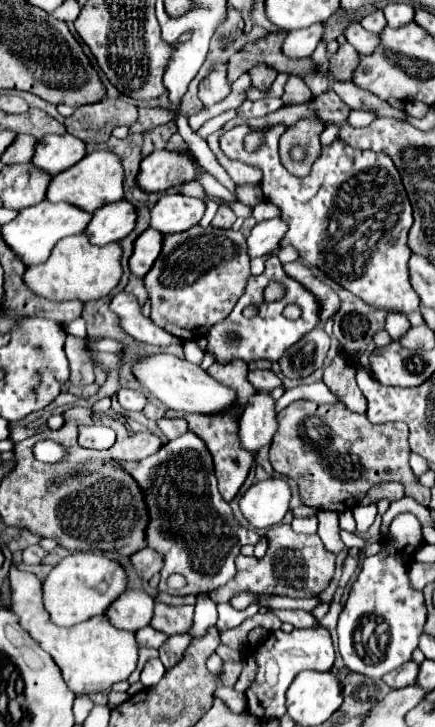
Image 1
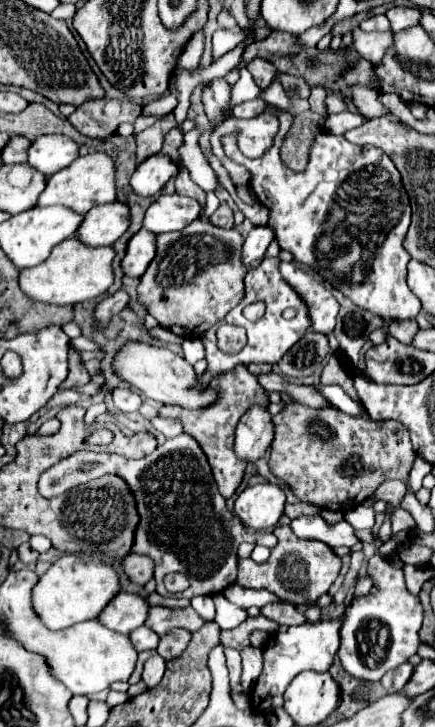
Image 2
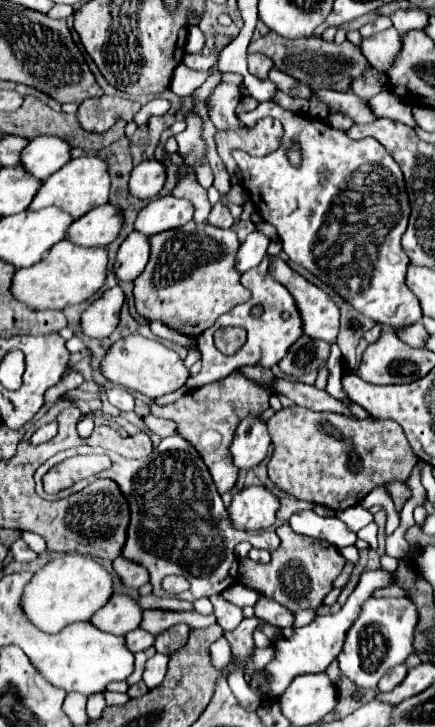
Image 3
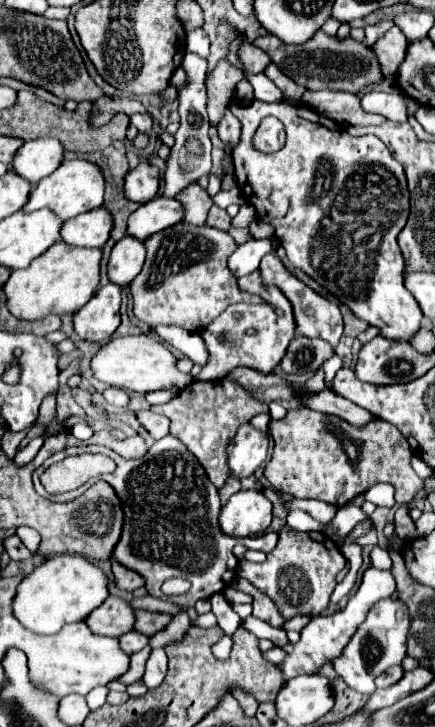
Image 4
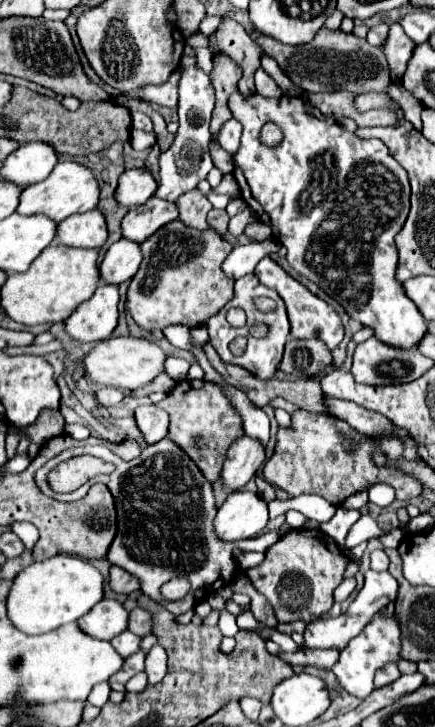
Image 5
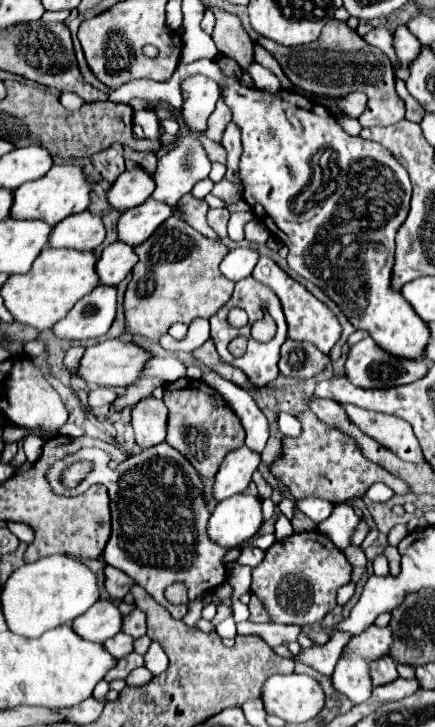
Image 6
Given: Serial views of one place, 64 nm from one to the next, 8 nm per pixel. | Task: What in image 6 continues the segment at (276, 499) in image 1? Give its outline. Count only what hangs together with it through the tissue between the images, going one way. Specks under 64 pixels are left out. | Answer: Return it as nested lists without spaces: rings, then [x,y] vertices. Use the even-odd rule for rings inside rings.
[[[236,494],[228,500],[222,500],[210,520],[208,520],[208,538],[214,544],[224,548],[238,548],[242,542],[250,540],[262,524],[260,498],[248,494]]]

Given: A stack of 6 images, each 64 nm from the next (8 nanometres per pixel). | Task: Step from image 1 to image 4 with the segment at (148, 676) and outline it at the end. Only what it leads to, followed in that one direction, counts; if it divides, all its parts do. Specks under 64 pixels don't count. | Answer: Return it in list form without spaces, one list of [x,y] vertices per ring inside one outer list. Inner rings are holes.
[[[152,650],[150,658],[146,662],[146,674],[144,674],[144,684],[148,688],[156,688],[162,684],[166,676],[166,652],[164,650]]]

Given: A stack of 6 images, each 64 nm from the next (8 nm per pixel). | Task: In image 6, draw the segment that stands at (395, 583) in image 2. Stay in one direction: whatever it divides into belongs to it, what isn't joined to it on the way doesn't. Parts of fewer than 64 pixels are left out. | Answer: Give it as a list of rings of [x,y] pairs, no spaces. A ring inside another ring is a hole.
[[[370,626],[368,630],[354,636],[346,648],[342,658],[336,664],[336,670],[332,674],[332,686],[346,698],[350,698],[354,704],[362,704],[368,700],[372,682],[368,674],[368,660],[388,654],[388,648],[392,644],[390,628],[376,628]]]

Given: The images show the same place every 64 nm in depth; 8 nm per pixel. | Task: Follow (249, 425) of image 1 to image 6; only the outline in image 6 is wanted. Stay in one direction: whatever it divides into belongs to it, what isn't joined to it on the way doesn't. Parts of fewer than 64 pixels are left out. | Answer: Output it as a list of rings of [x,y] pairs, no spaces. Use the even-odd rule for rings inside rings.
[[[242,446],[238,450],[232,450],[218,474],[214,476],[214,486],[212,486],[212,496],[216,502],[222,502],[234,494],[242,494],[248,484],[252,482],[252,474],[260,464],[260,456],[252,452],[250,448]]]

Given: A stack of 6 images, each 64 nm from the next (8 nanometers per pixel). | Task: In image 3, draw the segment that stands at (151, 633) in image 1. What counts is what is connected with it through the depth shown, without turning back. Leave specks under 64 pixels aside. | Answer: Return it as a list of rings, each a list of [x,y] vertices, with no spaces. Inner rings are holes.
[[[136,628],[136,630],[128,632],[128,634],[124,636],[124,640],[126,640],[130,652],[134,652],[134,654],[136,654],[136,652],[142,652],[142,650],[146,650],[146,648],[150,648],[150,646],[154,644],[154,636],[152,636],[150,632],[142,630],[142,628]]]

